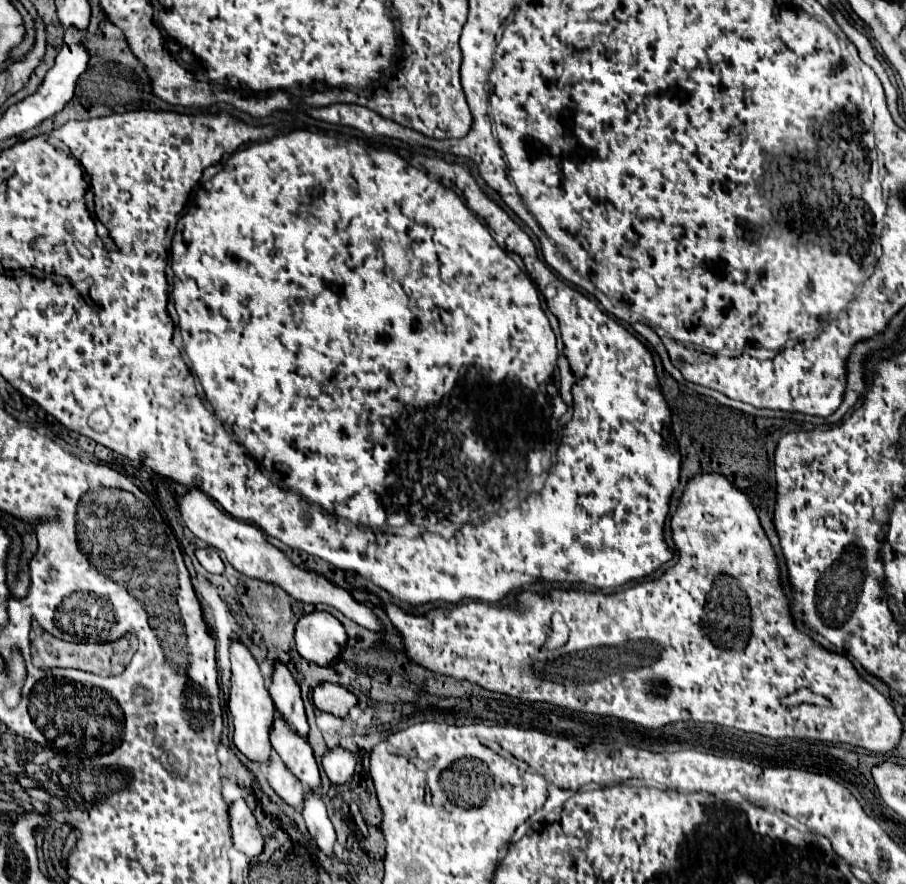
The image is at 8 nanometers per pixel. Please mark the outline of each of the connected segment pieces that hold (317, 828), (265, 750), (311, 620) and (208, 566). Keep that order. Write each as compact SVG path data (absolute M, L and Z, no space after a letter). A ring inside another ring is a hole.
M306 791L302 815L304 815L306 827L308 827L310 835L312 835L312 839L318 843L318 847L326 855L334 855L336 833L334 833L334 827L332 827L332 823L328 819L322 795L312 795L312 791Z
M230 639L230 663L232 663L232 687L230 687L228 707L234 717L234 745L248 759L258 761L258 763L268 763L270 751L272 751L268 731L270 731L270 725L274 721L274 711L276 711L272 697L264 685L264 677L250 649L238 639Z
M328 611L308 613L296 623L296 649L310 663L332 665L340 657L342 643L348 643L346 629Z
M196 549L196 559L208 573L224 573L224 563L216 549Z

